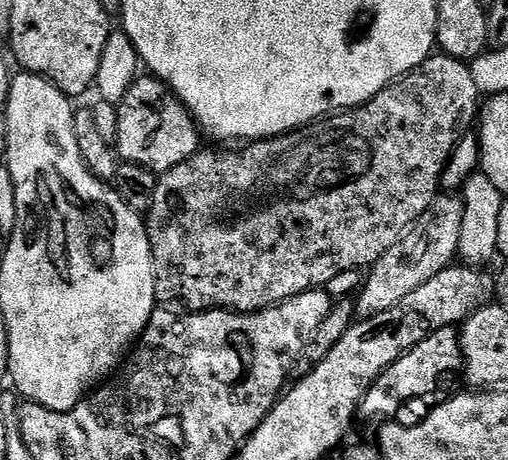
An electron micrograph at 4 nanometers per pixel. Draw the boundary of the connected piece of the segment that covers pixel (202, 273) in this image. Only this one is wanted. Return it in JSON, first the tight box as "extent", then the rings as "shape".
{"extent":[145,55,480,313],"shape":[[[431,55],[414,70],[413,73],[407,73],[404,77],[399,77],[393,85],[388,85],[381,89],[375,97],[366,102],[364,105],[358,106],[357,109],[347,109],[345,111],[335,112],[333,115],[315,121],[312,125],[306,125],[303,129],[295,129],[292,133],[285,133],[283,137],[265,137],[263,141],[252,141],[243,144],[241,147],[222,147],[219,153],[205,153],[199,151],[190,157],[184,163],[180,163],[176,167],[172,167],[167,173],[161,174],[157,178],[157,185],[154,189],[154,197],[151,199],[151,207],[149,212],[145,214],[146,234],[150,240],[152,247],[152,255],[154,256],[154,280],[156,282],[156,293],[159,298],[162,297],[166,301],[179,301],[186,308],[186,311],[205,311],[207,309],[228,309],[235,313],[259,313],[262,309],[268,309],[272,305],[278,304],[279,301],[287,301],[293,297],[299,297],[302,293],[308,292],[310,289],[321,289],[329,286],[329,281],[337,279],[341,273],[350,273],[353,269],[365,270],[367,267],[373,266],[375,261],[379,261],[388,250],[396,247],[396,243],[400,243],[404,234],[413,226],[414,222],[429,209],[430,204],[435,201],[435,194],[430,194],[438,185],[438,180],[443,179],[446,172],[446,161],[452,155],[454,143],[460,136],[460,128],[458,124],[462,121],[462,108],[465,107],[466,101],[479,100],[480,94],[476,87],[476,79],[472,75],[470,65],[467,62],[458,60],[457,57],[447,57],[445,55]]]}

